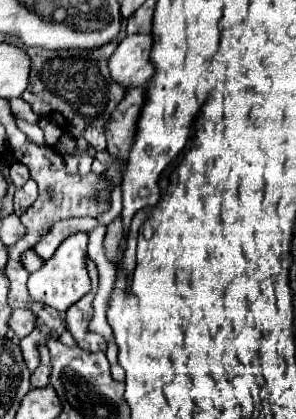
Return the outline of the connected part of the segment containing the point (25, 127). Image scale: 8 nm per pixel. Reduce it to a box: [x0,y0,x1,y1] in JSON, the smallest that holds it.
[18,119,47,147]

